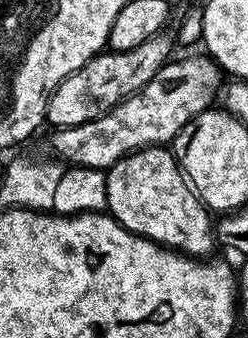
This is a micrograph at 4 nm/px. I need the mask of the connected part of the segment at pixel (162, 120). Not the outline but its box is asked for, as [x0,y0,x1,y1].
[50,56,225,172]

